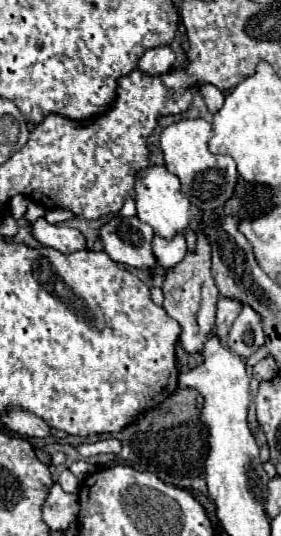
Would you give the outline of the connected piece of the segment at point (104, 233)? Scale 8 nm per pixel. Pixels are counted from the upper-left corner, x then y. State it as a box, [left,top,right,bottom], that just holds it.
[98,215,158,269]

